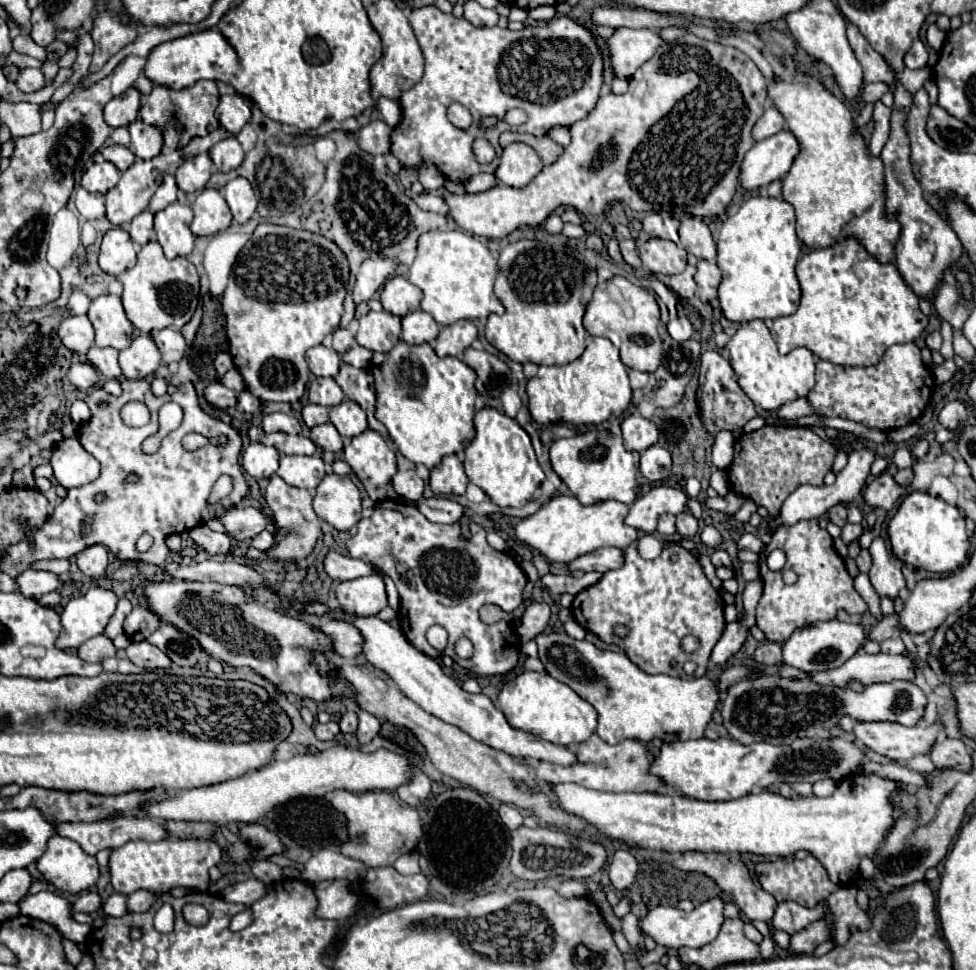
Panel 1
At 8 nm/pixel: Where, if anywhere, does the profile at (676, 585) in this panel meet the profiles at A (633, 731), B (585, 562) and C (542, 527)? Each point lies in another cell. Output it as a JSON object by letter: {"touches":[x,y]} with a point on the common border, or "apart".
{"A":{"touches":[652,674]},"B":{"touches":[618,566]},"C":{"touches":[629,544]}}

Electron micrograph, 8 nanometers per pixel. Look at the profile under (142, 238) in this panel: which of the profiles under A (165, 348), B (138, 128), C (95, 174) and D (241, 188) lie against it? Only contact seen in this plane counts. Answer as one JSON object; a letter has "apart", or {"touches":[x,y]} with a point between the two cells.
{"A":"apart","B":"apart","C":"apart","D":"apart"}

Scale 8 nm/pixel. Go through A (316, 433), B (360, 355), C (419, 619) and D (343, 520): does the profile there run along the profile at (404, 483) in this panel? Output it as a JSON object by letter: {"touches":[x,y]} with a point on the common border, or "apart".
{"A":"apart","B":"apart","C":{"touches":[407,501]},"D":"apart"}

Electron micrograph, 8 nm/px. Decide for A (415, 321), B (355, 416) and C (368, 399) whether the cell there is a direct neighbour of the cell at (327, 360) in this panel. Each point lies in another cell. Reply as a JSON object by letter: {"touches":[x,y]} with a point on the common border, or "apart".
{"A":"apart","B":"apart","C":{"touches":[338,370]}}

